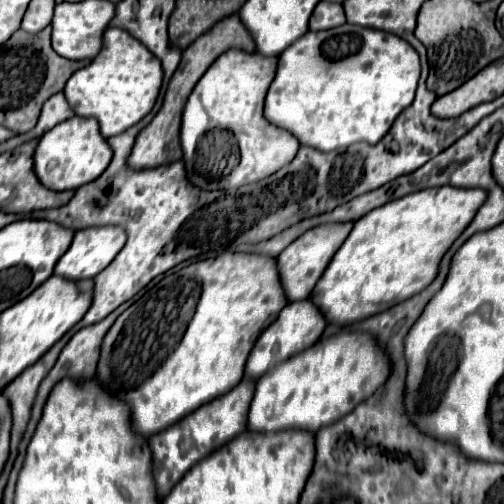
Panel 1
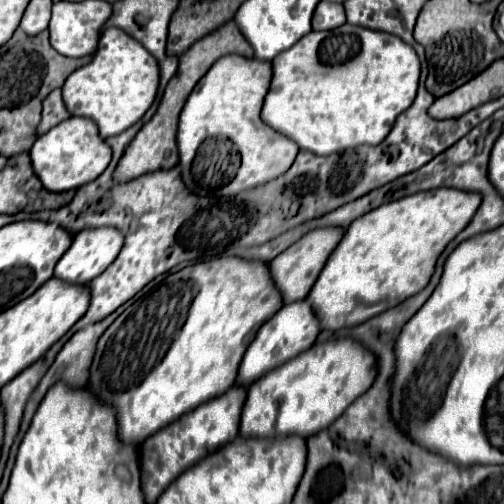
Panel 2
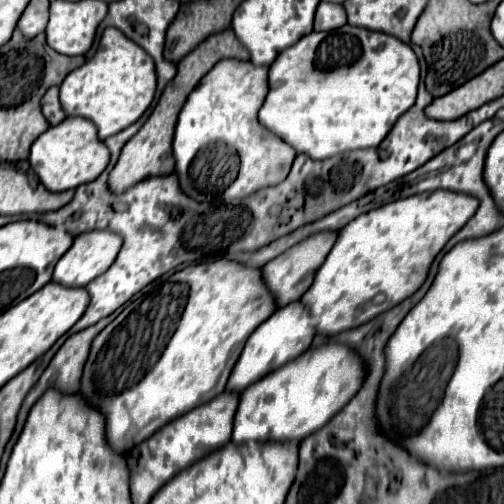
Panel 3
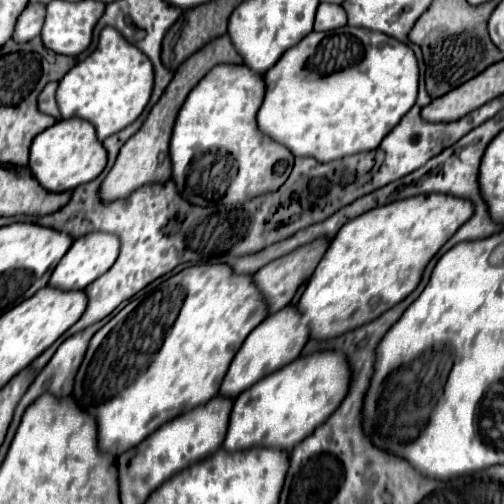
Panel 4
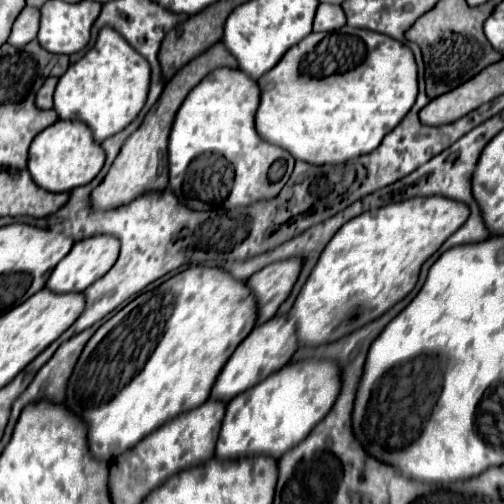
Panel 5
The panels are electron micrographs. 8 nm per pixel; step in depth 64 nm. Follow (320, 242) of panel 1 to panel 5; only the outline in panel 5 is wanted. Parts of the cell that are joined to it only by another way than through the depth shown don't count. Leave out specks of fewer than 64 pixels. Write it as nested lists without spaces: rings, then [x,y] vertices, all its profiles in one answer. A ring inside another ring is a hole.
[[[280,260],[276,264],[268,264],[268,268],[262,268],[248,280],[250,290],[258,300],[260,316],[256,324],[264,324],[276,314],[280,304],[290,296],[300,270],[300,260]]]

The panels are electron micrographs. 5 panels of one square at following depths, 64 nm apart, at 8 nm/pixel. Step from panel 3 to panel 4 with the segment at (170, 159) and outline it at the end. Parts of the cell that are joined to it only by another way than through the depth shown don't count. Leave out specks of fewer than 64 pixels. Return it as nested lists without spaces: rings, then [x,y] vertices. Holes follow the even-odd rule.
[[[224,34],[224,36],[218,36],[218,38],[210,40],[204,48],[200,48],[184,64],[180,64],[180,68],[176,70],[172,82],[164,90],[158,104],[150,110],[150,114],[148,114],[146,122],[142,124],[142,128],[122,146],[122,150],[116,158],[116,164],[108,172],[106,180],[102,182],[102,188],[100,188],[102,200],[126,198],[128,194],[132,194],[136,188],[140,188],[144,184],[166,182],[170,178],[172,164],[170,164],[168,152],[170,152],[170,136],[172,136],[172,128],[174,128],[174,120],[178,116],[178,110],[182,108],[182,104],[184,104],[186,96],[190,94],[190,90],[200,82],[202,76],[206,76],[206,72],[210,72],[216,64],[236,64],[236,62],[240,64],[240,56],[236,60],[236,48],[232,48],[230,36]]]

